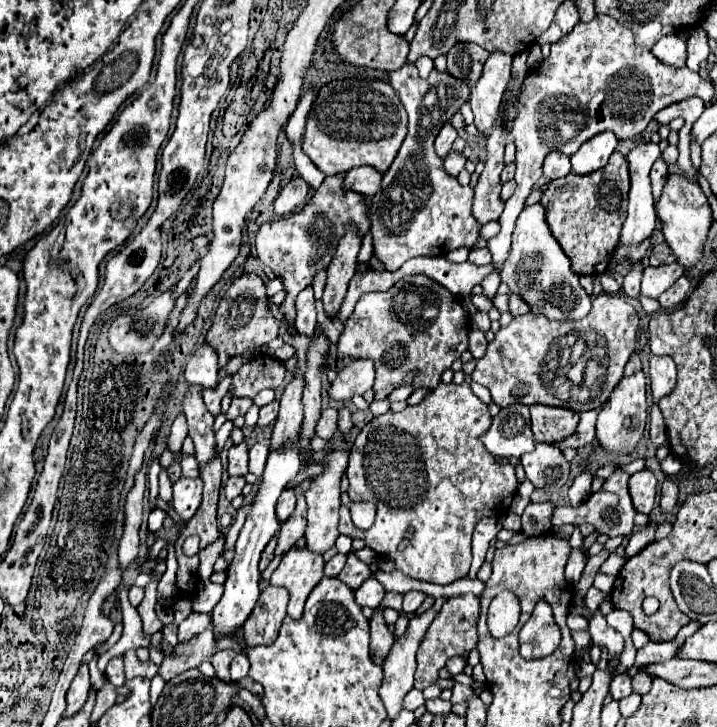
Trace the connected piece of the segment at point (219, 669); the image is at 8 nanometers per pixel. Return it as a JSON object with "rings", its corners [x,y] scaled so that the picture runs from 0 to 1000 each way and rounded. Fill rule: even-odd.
{"rings":[[[310,894],[310,897],[304,897],[304,900],[296,902],[293,911],[296,911],[298,922],[301,922],[301,933],[304,933],[304,935],[310,935],[310,938],[324,938],[318,919],[321,919],[321,908],[324,908],[326,902],[329,902],[326,894]]]}

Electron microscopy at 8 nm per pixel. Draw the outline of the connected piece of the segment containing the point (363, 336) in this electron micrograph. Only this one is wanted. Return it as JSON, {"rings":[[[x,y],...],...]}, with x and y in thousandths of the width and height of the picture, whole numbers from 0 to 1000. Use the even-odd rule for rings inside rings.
{"rings":[[[577,377],[566,380],[566,385],[558,385],[550,396],[541,402],[527,404],[510,404],[499,413],[491,435],[480,446],[480,457],[471,470],[471,490],[474,492],[505,492],[513,490],[524,498],[524,525],[522,536],[536,536],[541,531],[555,531],[561,520],[572,509],[583,509],[583,517],[577,520],[575,531],[605,536],[614,525],[614,517],[619,509],[630,503],[633,495],[642,492],[642,487],[653,479],[653,437],[644,426],[644,413],[639,407],[630,407],[619,393],[600,385],[597,380]]]}

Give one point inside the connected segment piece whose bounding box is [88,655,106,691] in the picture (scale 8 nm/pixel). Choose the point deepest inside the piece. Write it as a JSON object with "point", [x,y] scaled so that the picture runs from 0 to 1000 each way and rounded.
{"point":[135,934]}

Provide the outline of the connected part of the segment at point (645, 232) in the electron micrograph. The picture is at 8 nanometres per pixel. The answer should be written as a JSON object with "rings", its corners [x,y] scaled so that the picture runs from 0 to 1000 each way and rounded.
{"rings":[[[901,195],[876,209],[876,234],[879,234],[879,278],[876,300],[868,314],[870,336],[890,336],[912,319],[915,292],[912,272],[907,264],[907,231],[921,215],[921,204],[912,195]]]}

